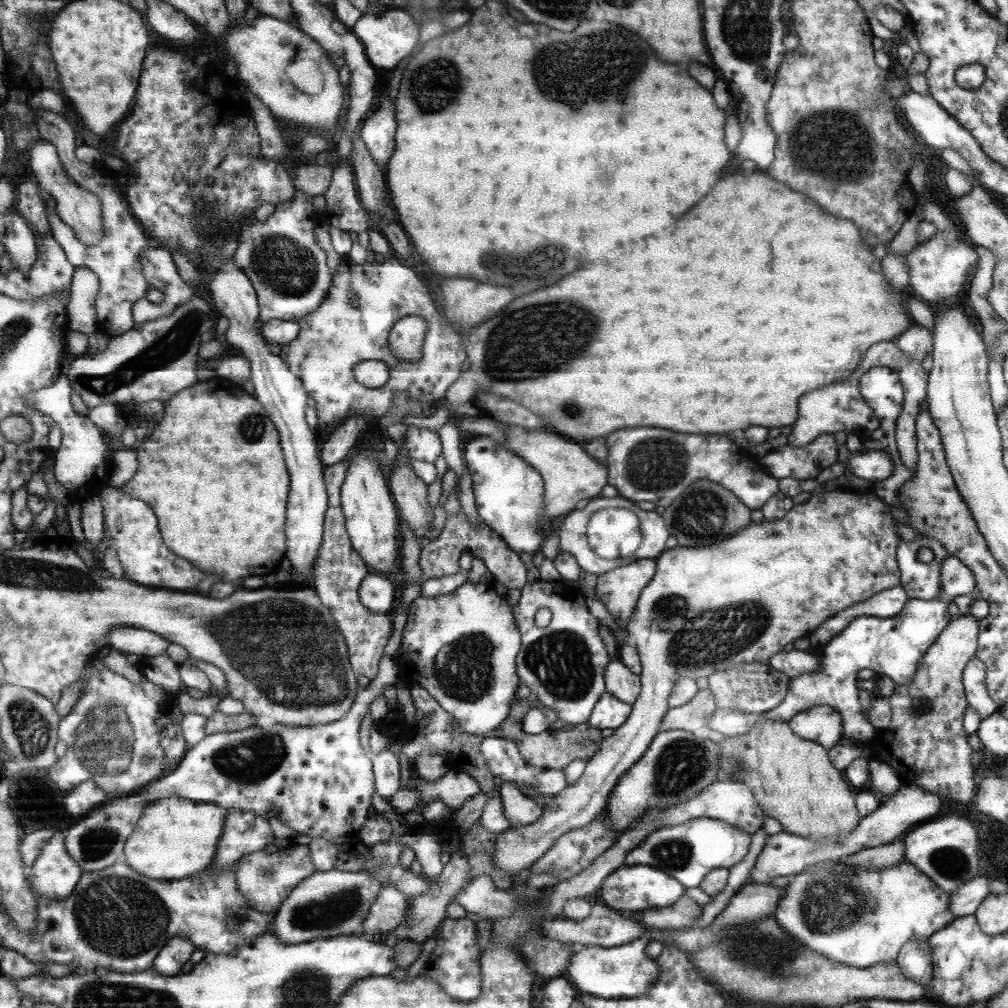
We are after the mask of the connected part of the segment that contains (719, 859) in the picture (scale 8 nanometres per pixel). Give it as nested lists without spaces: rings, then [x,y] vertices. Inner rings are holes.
[[[701,817],[699,820],[685,821],[677,826],[659,827],[651,832],[643,842],[628,852],[624,864],[633,866],[635,862],[662,869],[685,888],[695,888],[703,878],[716,868],[729,869],[747,854],[751,835],[725,821]]]

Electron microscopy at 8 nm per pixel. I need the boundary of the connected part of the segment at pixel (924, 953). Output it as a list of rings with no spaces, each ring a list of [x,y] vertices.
[[[908,940],[899,950],[895,961],[909,980],[923,987],[929,984],[932,968],[930,947],[926,941]]]

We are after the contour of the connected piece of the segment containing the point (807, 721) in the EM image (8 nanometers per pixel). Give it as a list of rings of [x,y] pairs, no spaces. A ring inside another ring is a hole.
[[[826,705],[799,712],[788,724],[795,736],[814,741],[827,751],[842,738],[842,718],[833,708]]]

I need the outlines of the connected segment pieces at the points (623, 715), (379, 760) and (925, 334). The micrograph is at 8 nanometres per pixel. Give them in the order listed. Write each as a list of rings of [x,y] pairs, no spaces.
[[[605,691],[595,704],[586,724],[589,727],[597,728],[602,733],[612,732],[626,723],[631,711],[631,705],[623,704],[623,701],[619,701],[617,697]]]
[[[389,748],[382,750],[379,754],[374,755],[372,759],[374,762],[374,774],[375,774],[375,792],[385,801],[388,802],[389,796],[393,796],[399,789],[399,764],[396,758]]]
[[[912,322],[911,326],[897,336],[895,342],[899,350],[907,356],[907,360],[921,364],[923,358],[932,350],[932,332],[927,327]]]

